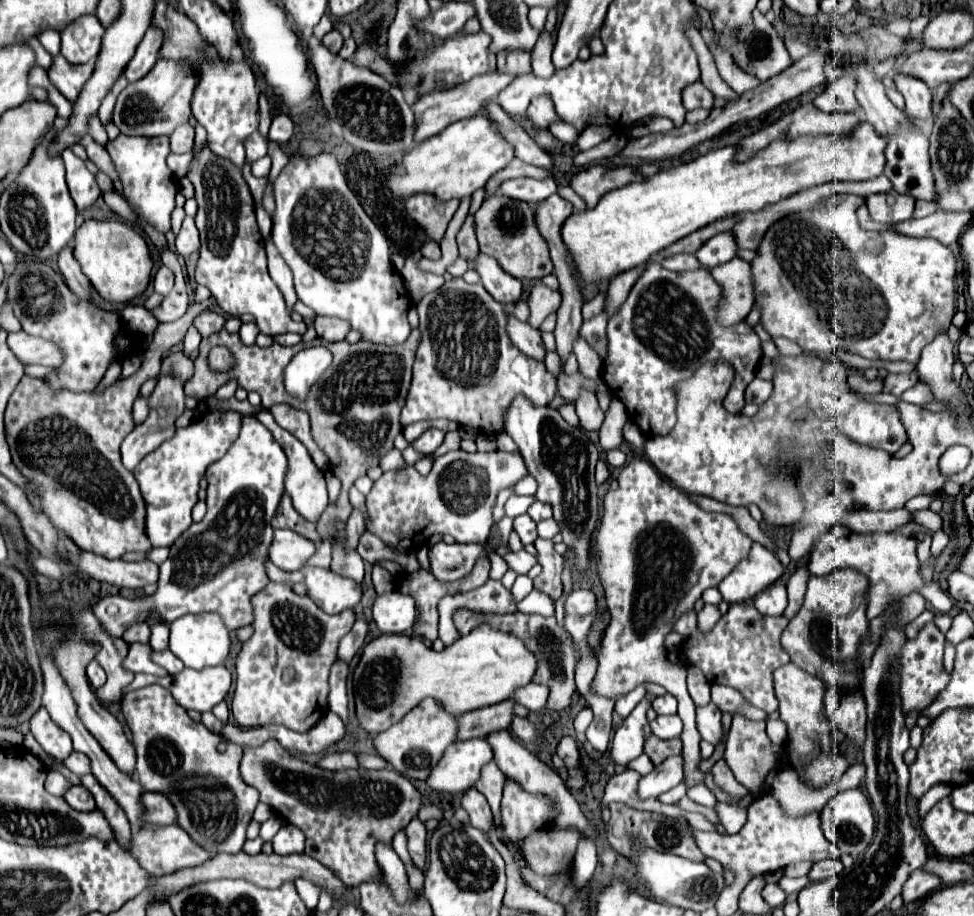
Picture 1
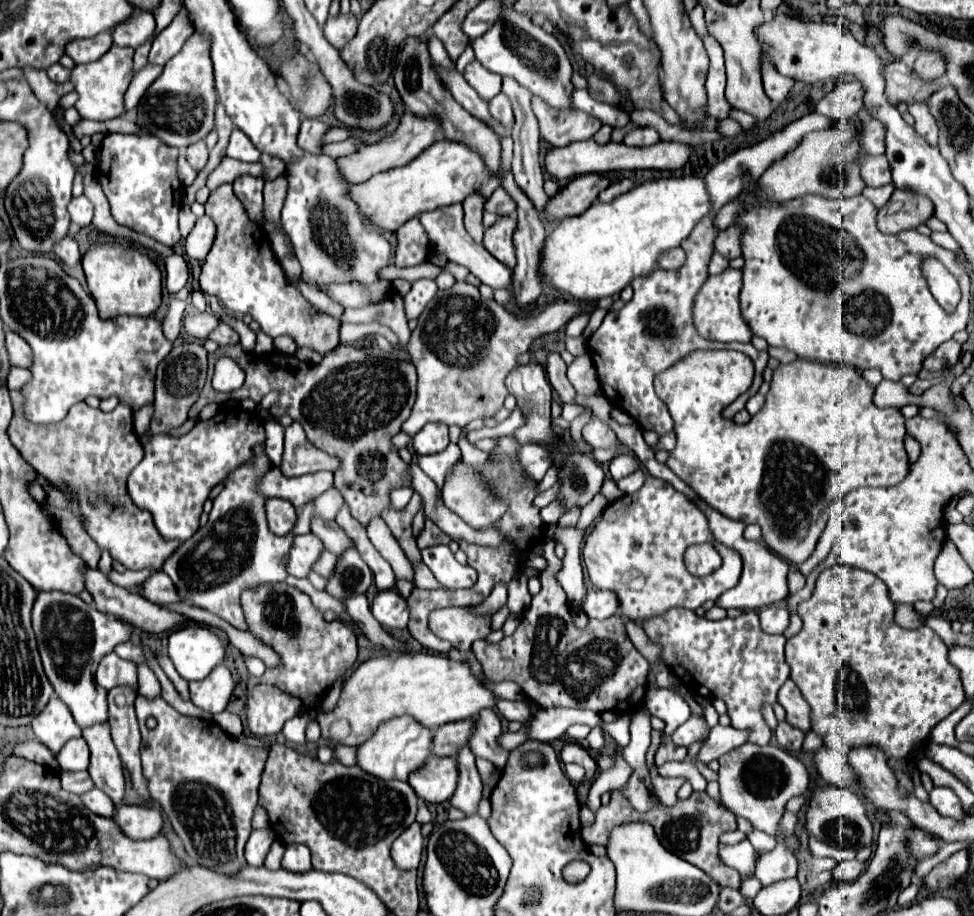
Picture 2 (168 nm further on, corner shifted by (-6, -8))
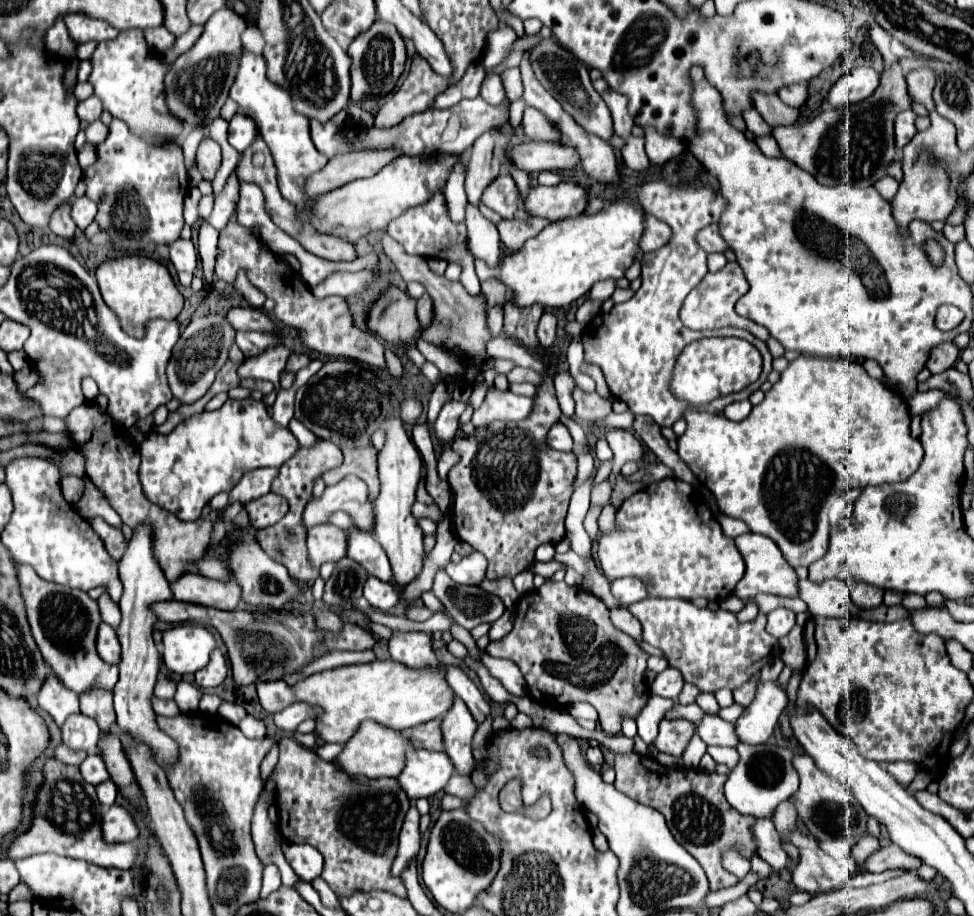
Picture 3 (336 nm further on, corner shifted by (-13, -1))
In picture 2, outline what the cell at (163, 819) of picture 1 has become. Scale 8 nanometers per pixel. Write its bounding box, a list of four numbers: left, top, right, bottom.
[113,804,163,840]

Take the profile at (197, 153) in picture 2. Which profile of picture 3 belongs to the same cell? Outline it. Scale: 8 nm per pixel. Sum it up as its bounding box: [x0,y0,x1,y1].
[196,135,220,179]

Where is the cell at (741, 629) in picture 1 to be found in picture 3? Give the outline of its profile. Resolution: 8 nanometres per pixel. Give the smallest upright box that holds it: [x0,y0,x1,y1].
[628,599,780,691]

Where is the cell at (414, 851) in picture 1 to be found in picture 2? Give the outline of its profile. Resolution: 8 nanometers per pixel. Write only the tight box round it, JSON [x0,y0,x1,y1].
[391,822,423,870]

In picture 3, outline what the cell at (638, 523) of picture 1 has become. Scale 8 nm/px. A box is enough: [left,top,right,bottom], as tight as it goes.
[596,477,744,601]

